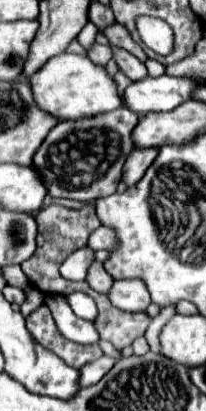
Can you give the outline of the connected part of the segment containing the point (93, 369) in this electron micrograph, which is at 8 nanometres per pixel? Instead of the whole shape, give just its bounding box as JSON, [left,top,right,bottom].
[80,356,116,386]

